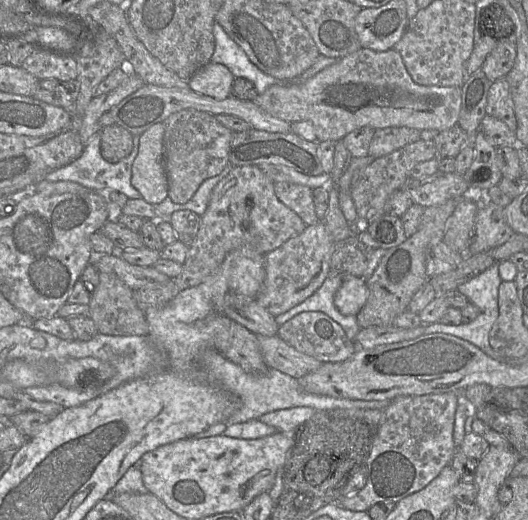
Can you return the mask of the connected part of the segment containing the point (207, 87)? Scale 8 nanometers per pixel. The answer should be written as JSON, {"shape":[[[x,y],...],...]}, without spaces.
{"shape":[[[210,62],[193,74],[187,82],[194,92],[223,100],[231,95],[234,79],[225,65]]]}

